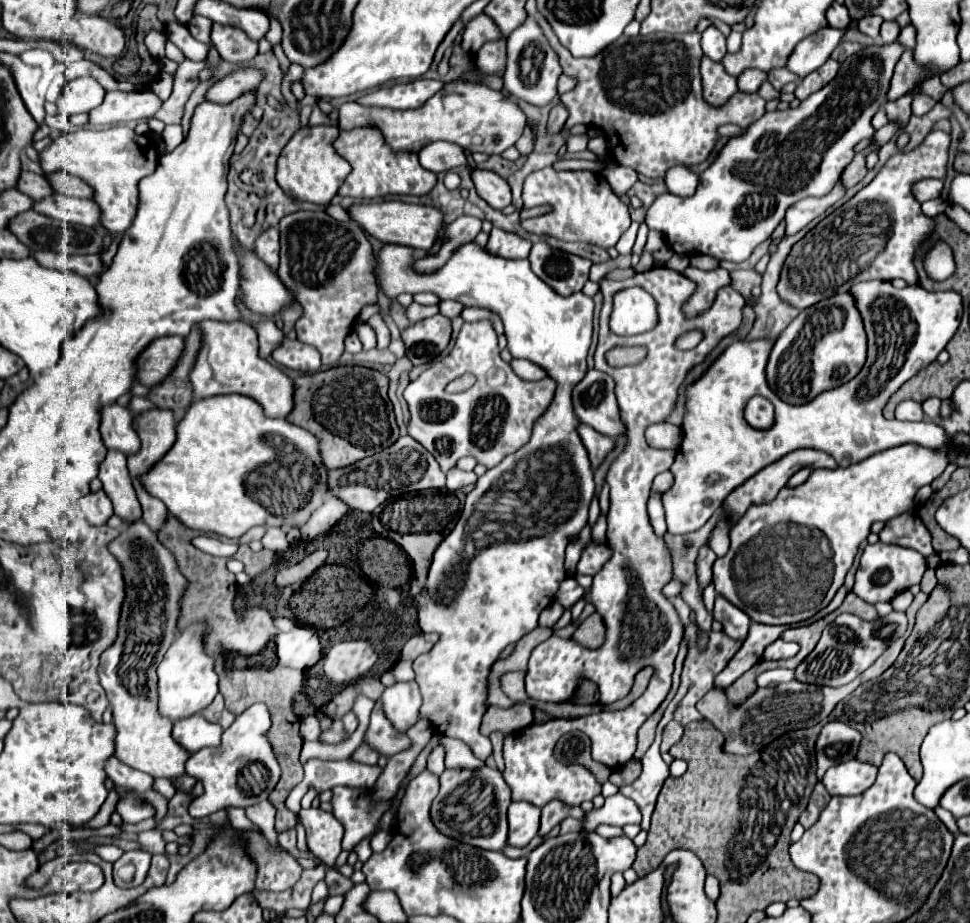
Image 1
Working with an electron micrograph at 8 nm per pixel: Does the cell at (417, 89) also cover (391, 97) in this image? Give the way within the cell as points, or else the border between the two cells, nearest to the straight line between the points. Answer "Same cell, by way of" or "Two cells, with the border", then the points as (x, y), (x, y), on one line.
Same cell, by way of (417, 95), (395, 102)

